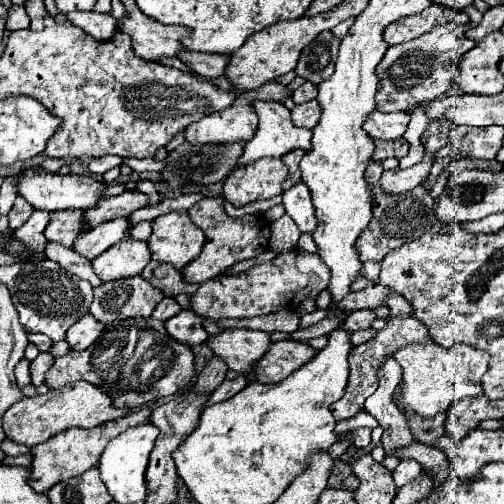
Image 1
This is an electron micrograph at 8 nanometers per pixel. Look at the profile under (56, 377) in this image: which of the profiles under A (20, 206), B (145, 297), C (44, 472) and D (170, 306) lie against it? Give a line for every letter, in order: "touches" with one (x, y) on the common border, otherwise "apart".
A: apart
B: touches (128, 318)
C: touches (140, 405)
D: touches (157, 319)

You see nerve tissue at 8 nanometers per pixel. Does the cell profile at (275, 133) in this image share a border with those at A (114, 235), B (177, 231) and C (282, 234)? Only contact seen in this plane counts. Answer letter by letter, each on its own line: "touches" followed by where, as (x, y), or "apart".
A: apart
B: apart
C: apart

